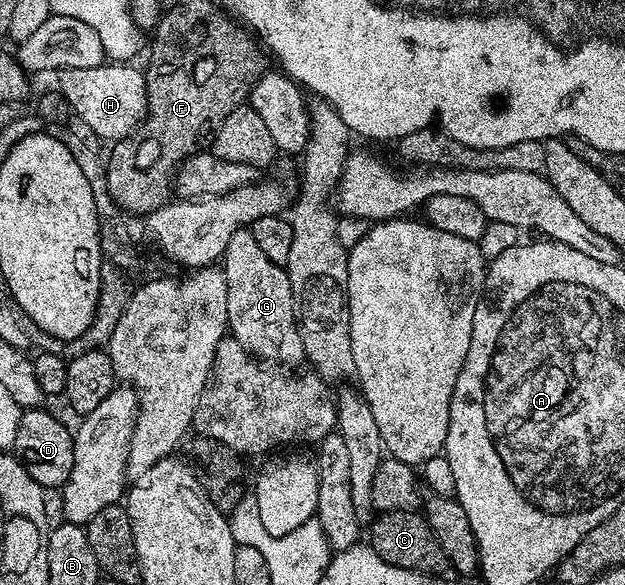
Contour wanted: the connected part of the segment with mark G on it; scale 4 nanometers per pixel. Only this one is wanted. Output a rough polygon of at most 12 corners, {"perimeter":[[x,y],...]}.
{"perimeter":[[252,228],[231,235],[223,268],[228,332],[277,367],[304,345],[286,266]]}

